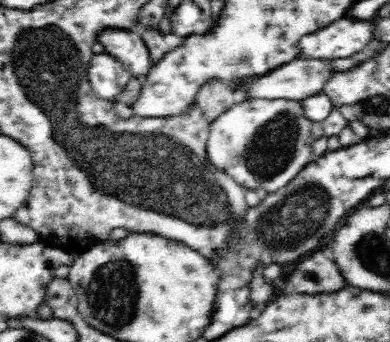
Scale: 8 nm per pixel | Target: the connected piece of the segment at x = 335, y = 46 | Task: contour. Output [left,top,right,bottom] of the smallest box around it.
[299,17,372,60]

